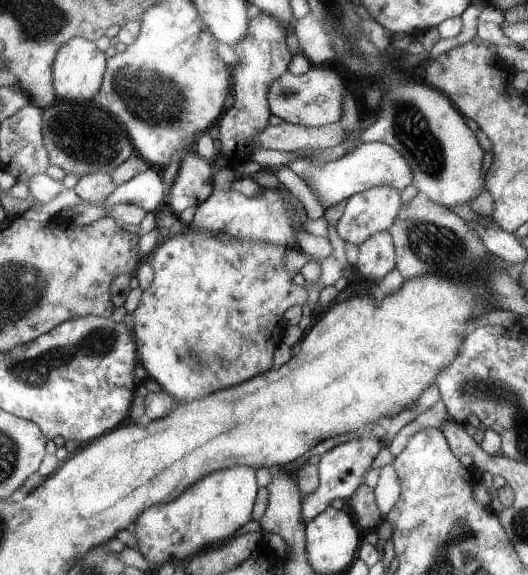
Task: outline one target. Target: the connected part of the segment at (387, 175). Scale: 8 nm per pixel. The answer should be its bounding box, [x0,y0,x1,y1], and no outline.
[286,142,414,209]

